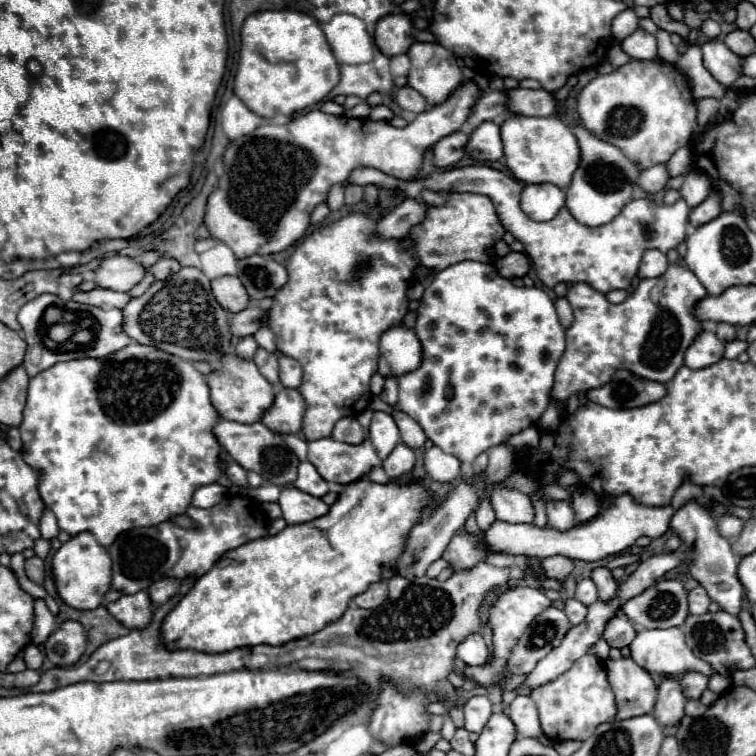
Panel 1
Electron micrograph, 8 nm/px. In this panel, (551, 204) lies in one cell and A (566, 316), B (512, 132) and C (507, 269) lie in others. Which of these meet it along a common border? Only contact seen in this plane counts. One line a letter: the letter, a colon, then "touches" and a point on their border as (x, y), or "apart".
A: apart
B: touches (548, 183)
C: apart

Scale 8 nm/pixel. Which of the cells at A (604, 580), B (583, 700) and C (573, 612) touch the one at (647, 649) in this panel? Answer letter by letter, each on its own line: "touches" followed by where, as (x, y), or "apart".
A: apart
B: apart
C: apart

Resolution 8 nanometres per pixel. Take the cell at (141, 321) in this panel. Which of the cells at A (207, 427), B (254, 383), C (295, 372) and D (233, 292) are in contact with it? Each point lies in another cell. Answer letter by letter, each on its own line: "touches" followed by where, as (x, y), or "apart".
A: touches (163, 350)
B: touches (222, 356)
C: apart
D: touches (216, 299)

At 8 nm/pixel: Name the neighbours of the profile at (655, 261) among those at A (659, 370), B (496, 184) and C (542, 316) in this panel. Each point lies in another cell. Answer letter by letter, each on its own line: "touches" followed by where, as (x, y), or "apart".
A: touches (658, 276)
B: touches (644, 252)
C: apart

